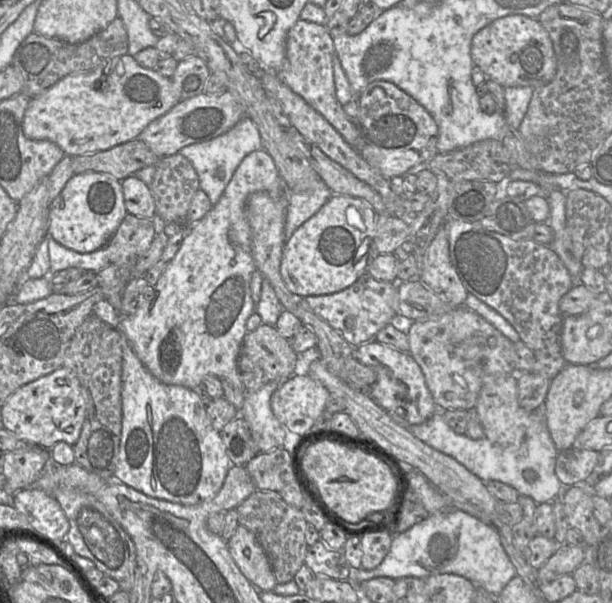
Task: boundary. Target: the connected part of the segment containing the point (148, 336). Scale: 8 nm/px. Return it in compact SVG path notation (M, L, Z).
M264 150L254 151L241 161L219 201L185 238L174 258L167 263L155 284L155 300L146 307L138 307L133 314L121 317L119 330L131 344L136 356L160 382L197 390L208 375L230 380L245 391L240 378L237 359L248 333L246 322L255 312L256 303L250 282L256 266L251 250L251 228L246 217L246 202L255 192L284 195L287 190L271 156Z

